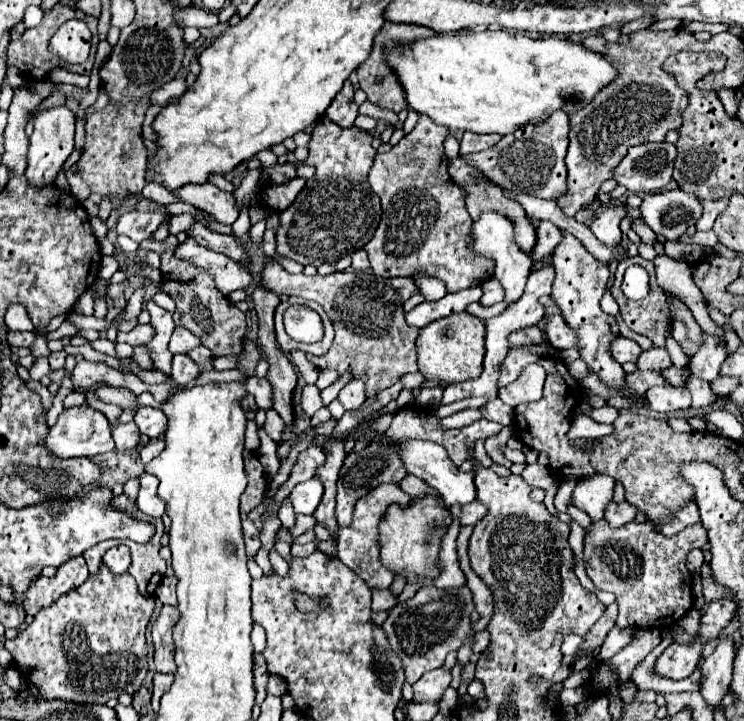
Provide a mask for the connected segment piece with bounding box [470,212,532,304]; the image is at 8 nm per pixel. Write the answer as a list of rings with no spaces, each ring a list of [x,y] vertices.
[[[484,212],[478,218],[478,222],[474,222],[470,228],[470,252],[474,252],[476,256],[486,256],[494,260],[494,266],[496,266],[494,276],[504,286],[508,304],[512,304],[522,296],[524,284],[530,276],[532,260],[526,256],[526,252],[522,252],[522,248],[518,248],[518,244],[514,244],[514,224],[510,224],[510,220],[506,220],[504,216],[498,216],[498,212]]]

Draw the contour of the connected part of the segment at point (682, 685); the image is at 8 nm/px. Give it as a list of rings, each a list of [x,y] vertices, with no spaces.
[[[662,638],[662,642],[636,666],[636,670],[632,674],[632,682],[640,690],[654,690],[654,692],[694,692],[694,690],[698,690],[702,660],[696,666],[696,670],[688,678],[684,678],[684,680],[666,680],[664,676],[658,676],[656,672],[652,672],[658,656],[664,652],[664,648],[668,644],[670,644],[668,638]]]

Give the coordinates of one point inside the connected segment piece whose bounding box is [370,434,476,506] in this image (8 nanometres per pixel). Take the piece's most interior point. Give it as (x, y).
(427, 460)

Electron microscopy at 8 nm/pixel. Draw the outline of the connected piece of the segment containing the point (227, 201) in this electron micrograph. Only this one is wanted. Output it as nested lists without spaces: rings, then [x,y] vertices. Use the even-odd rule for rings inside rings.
[[[186,184],[174,192],[182,202],[188,202],[208,214],[212,214],[220,224],[232,226],[238,218],[238,210],[234,208],[234,196],[230,192],[222,192],[212,184]]]

